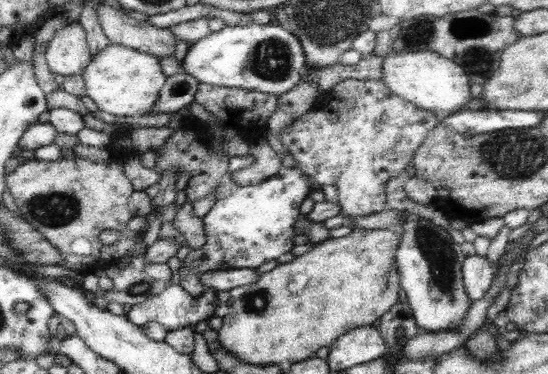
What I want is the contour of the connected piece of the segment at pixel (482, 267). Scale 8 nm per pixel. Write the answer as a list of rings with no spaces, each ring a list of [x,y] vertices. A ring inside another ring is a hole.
[[[481,255],[467,256],[463,264],[463,282],[467,295],[472,301],[481,300],[495,278],[491,262]]]

